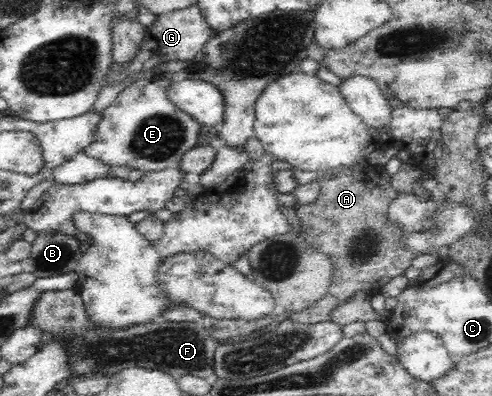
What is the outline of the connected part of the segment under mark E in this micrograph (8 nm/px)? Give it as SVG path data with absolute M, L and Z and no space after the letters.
M156 75L150 81L137 79L128 87L125 87L112 101L112 105L100 115L101 118L97 125L94 142L85 147L83 151L106 162L108 167L130 166L142 173L178 168L184 153L198 145L198 133L200 133L202 124L172 102L170 96L168 96L168 87L172 83L172 79L164 79Z

